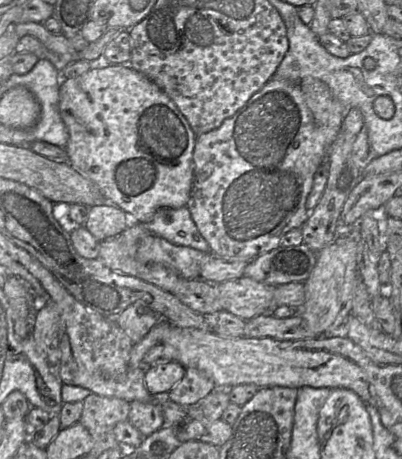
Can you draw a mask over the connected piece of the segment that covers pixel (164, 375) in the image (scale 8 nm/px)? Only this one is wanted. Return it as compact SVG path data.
M178 361L146 367L145 384L152 395L168 393L185 376L186 369Z

